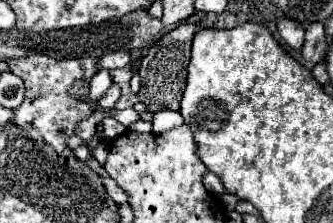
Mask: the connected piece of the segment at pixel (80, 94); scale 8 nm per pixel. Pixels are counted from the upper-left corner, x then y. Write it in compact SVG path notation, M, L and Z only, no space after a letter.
M77 81L71 89L69 89L69 95L77 101L85 101L91 105L91 111L101 111L103 107L99 107L91 97L89 97L89 83L87 81Z

